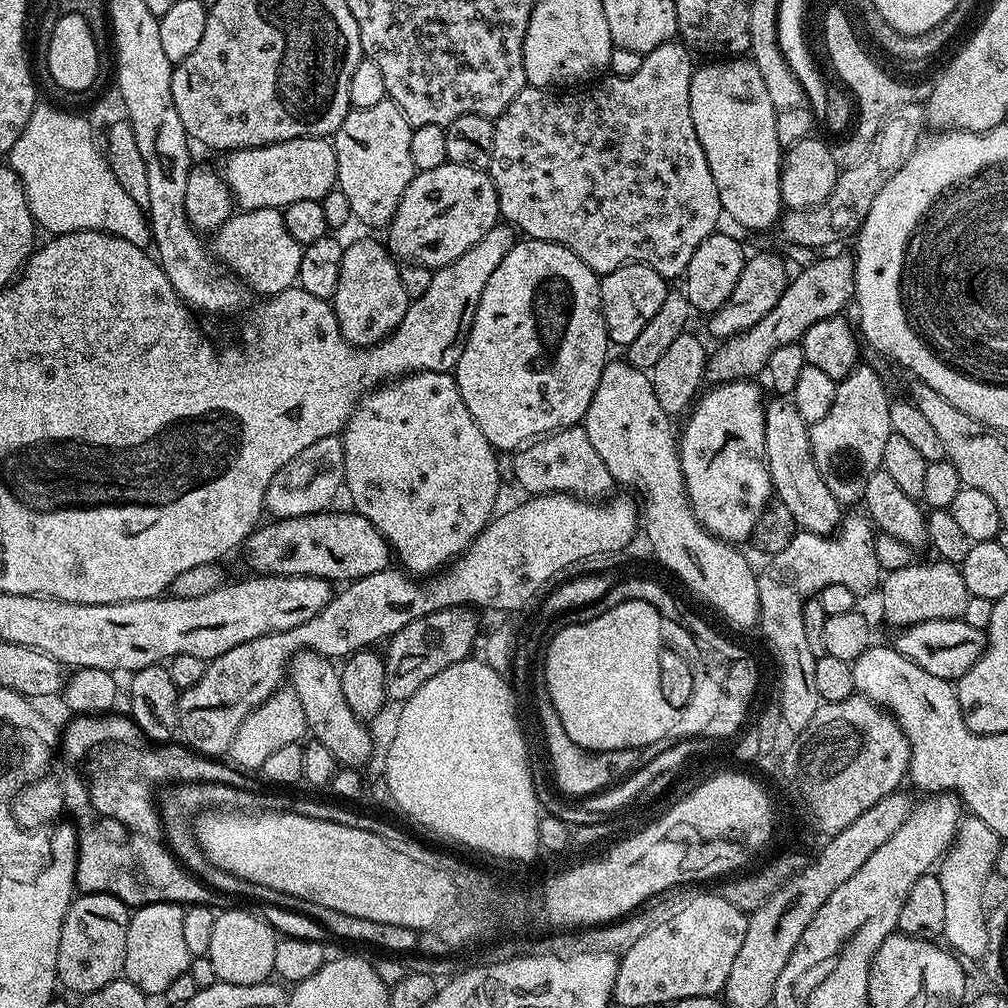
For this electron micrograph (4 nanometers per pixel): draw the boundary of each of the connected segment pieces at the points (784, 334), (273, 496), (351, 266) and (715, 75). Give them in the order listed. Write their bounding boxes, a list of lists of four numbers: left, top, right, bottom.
[[706,254,856,385],[264,435,345,520],[330,240,409,346],[690,57,784,230]]

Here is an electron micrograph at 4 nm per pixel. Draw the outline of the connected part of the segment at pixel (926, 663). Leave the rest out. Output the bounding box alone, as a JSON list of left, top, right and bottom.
[894,618,986,682]

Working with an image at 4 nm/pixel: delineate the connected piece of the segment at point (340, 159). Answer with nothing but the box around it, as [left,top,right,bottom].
[331,99,417,229]

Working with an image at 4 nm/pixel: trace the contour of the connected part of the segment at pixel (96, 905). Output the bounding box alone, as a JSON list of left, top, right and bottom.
[56,892,130,994]

